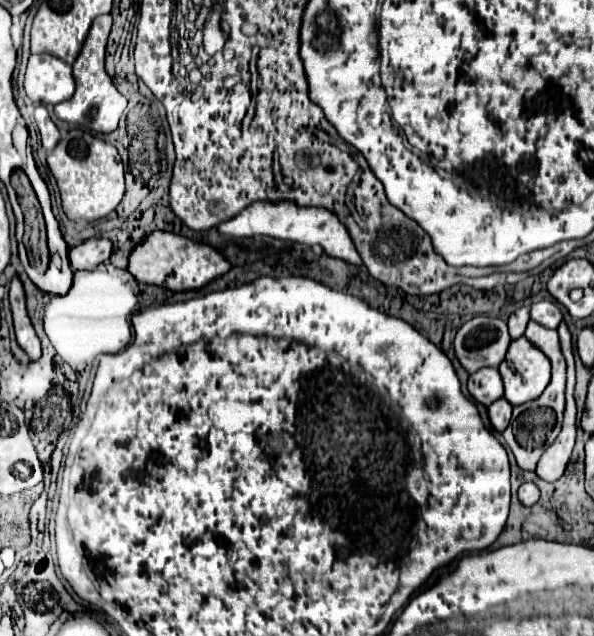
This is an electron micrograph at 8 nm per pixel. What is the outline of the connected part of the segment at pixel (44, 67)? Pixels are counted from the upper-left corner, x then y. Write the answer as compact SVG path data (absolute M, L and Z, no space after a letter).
M31 54L25 72L25 92L33 102L59 104L75 92L71 66L51 54Z

